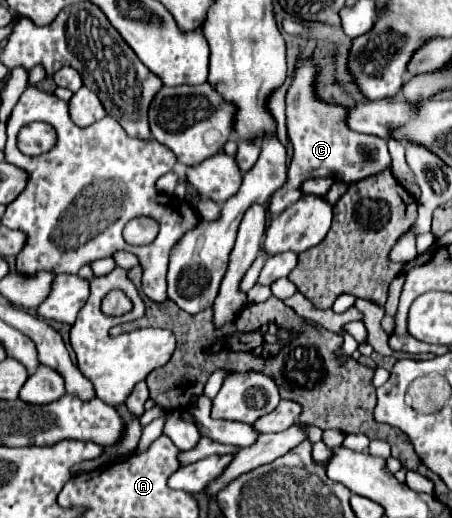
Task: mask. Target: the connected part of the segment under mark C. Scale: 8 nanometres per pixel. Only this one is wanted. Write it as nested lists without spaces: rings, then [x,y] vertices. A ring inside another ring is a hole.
[[[302,62],[296,70],[296,76],[286,96],[286,126],[292,144],[292,160],[288,168],[288,182],[270,198],[268,212],[272,216],[278,216],[286,206],[294,204],[302,196],[298,186],[308,178],[332,176],[336,182],[356,184],[368,176],[392,170],[386,140],[380,140],[380,136],[352,132],[344,124],[346,110],[316,100],[312,96],[312,82],[314,82],[314,68],[310,62]]]

